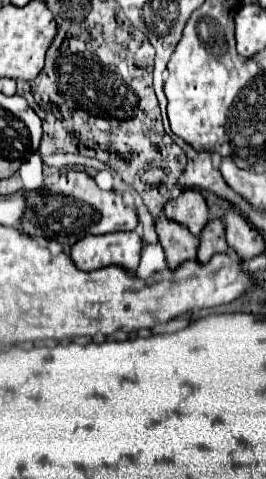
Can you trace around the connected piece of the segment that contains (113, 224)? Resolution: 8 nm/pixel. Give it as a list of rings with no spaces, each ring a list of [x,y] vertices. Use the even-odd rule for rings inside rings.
[[[68,169],[52,185],[46,185],[46,187],[42,187],[38,191],[26,191],[24,197],[26,197],[26,209],[24,209],[24,215],[22,215],[22,231],[26,235],[30,235],[30,237],[40,235],[46,241],[54,239],[60,245],[70,245],[72,247],[82,237],[86,237],[86,233],[104,235],[104,233],[116,233],[116,231],[134,231],[136,225],[138,225],[138,217],[136,217],[134,209],[130,209],[122,201],[122,195],[118,195],[116,191],[102,191],[86,171]]]

